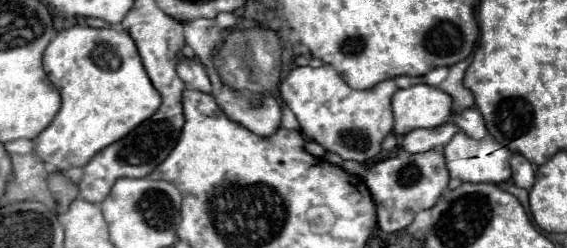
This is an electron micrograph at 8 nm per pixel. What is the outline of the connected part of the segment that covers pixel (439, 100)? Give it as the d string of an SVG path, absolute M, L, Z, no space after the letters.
M419 83L395 91L391 99L393 133L405 135L419 127L439 127L451 117L451 97L437 87Z

